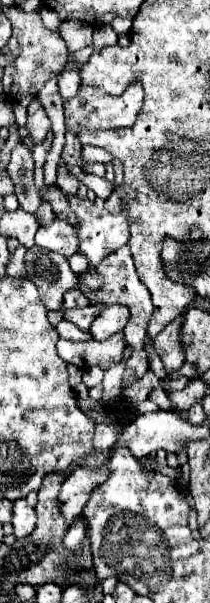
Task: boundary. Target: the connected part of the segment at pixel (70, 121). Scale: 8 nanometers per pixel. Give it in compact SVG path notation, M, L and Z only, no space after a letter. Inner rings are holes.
M131 84L123 96L119 98L111 98L107 94L103 94L101 90L89 88L89 86L81 86L77 96L64 103L65 117L65 146L63 146L63 154L61 158L67 160L67 164L77 164L81 166L81 150L79 150L79 140L77 140L77 132L86 128L127 128L135 124L135 116L141 110L143 104L143 88L139 84Z

